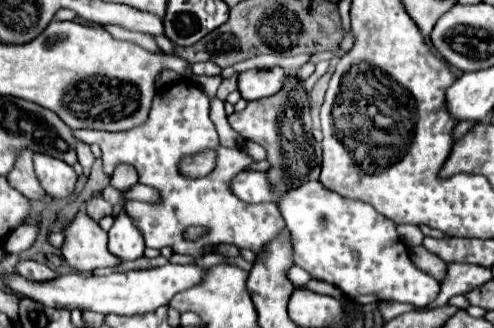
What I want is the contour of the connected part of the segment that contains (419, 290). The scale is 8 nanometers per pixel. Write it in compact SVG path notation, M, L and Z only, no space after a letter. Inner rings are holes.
M239 172L231 182L231 190L245 202L277 202L293 236L293 262L305 268L311 278L337 286L345 298L361 304L393 300L417 308L425 308L437 298L439 282L411 262L409 250L397 236L395 224L381 216L371 204L345 200L343 196L325 190L315 180L305 182L301 188L293 188L279 198L271 192L263 172Z

